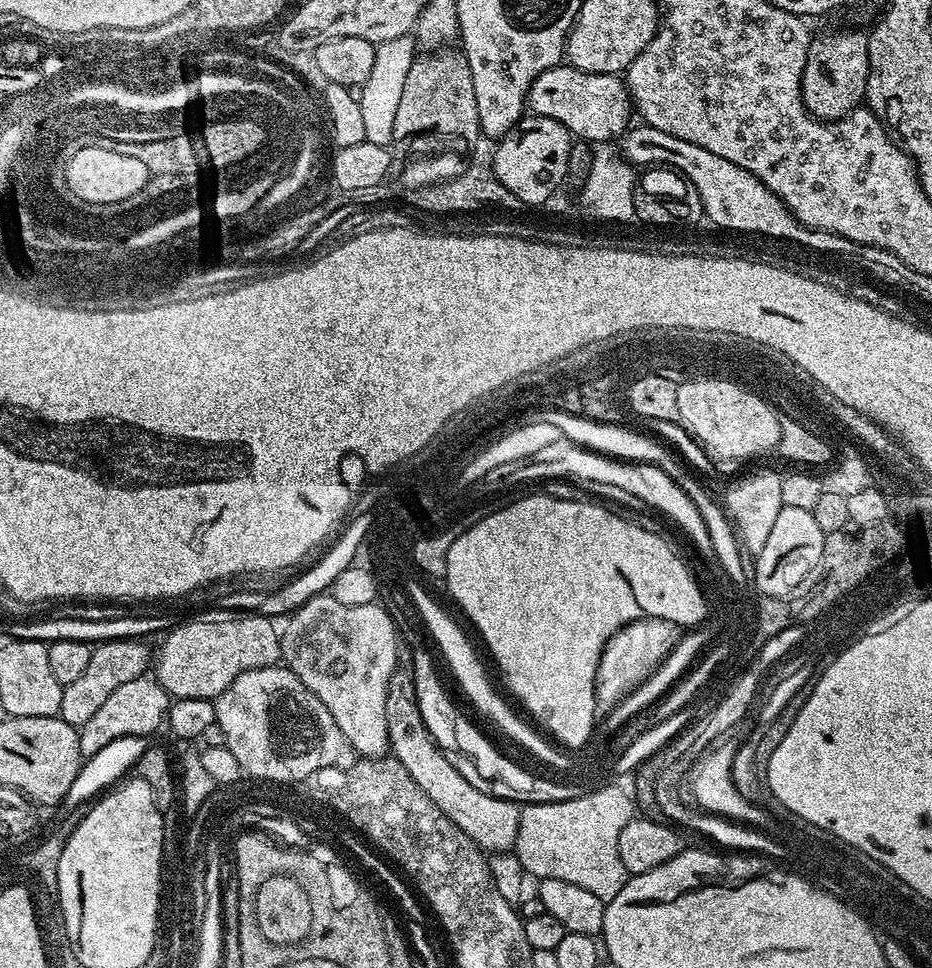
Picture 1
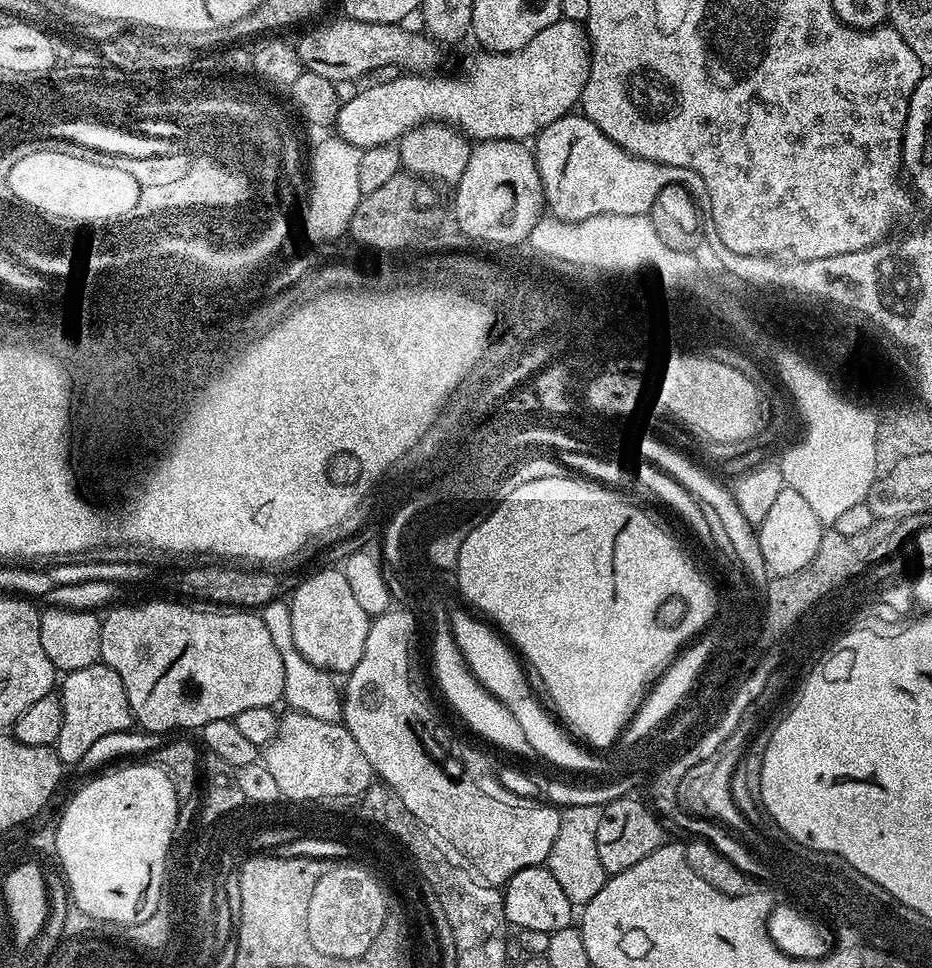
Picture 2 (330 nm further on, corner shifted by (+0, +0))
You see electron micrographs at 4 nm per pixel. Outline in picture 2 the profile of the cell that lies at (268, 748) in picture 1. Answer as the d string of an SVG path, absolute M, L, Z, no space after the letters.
M293 710L278 720L275 739L263 749L262 762L272 764L272 774L289 798L359 792L368 782L368 762L358 742L343 723L331 724Z

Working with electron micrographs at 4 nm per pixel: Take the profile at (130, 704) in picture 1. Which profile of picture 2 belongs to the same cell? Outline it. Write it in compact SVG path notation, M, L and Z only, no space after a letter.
M103 662L67 673L59 685L58 695L62 706L62 730L56 739L54 751L65 766L79 765L86 750L90 750L90 746L94 746L98 738L106 738L106 734L126 732L133 727L126 686L122 686L122 678L118 678L115 670Z

